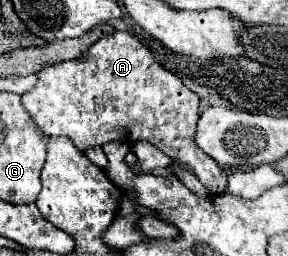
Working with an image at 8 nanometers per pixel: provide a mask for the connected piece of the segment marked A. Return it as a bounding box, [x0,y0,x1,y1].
[22,32,228,194]

